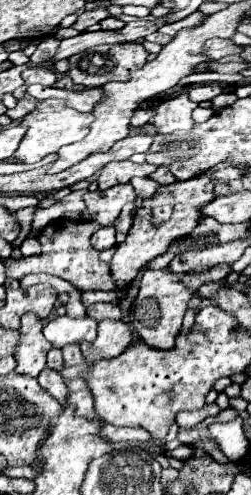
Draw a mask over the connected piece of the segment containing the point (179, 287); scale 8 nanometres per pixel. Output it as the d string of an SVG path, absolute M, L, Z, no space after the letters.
M222 264L212 267L206 272L200 273L169 273L165 269L147 269L141 279L139 295L133 303L133 317L129 317L131 327L135 333L153 349L173 349L175 337L181 331L183 315L187 311L187 303L193 297L195 289L204 283L217 282L226 278L231 272L229 264Z

